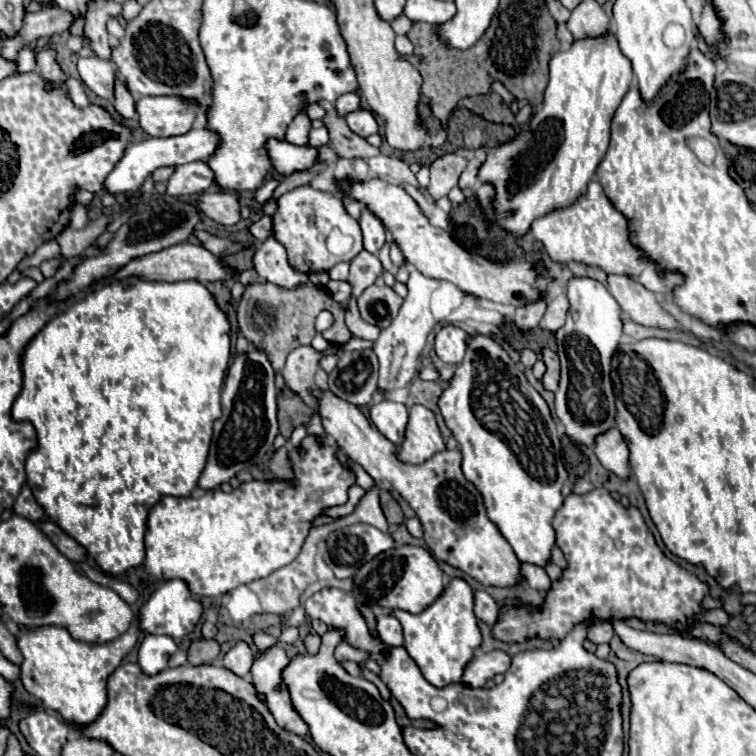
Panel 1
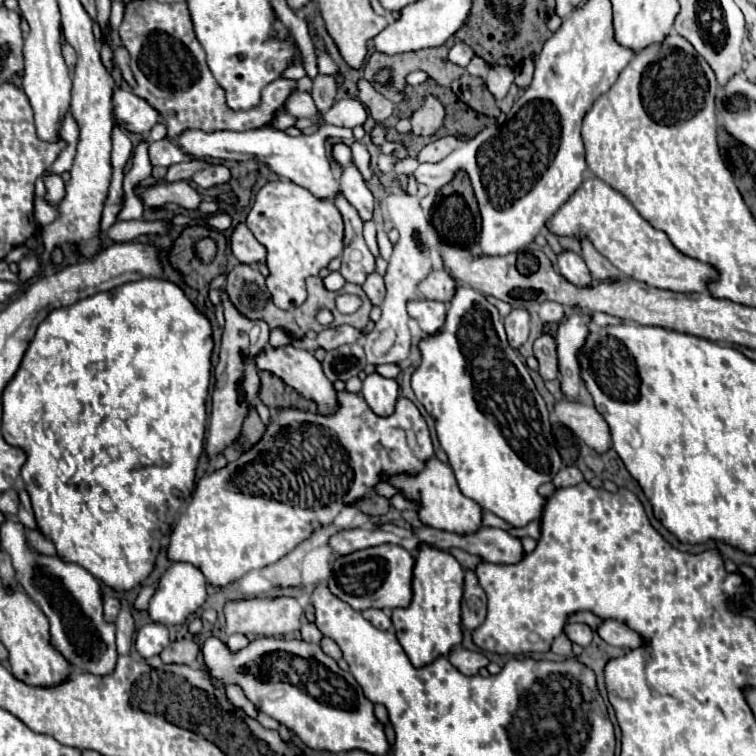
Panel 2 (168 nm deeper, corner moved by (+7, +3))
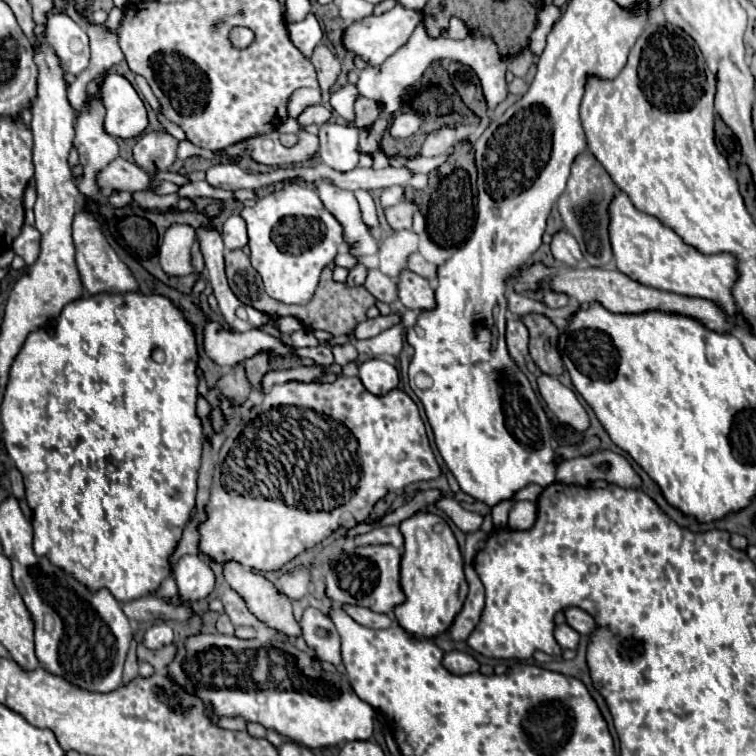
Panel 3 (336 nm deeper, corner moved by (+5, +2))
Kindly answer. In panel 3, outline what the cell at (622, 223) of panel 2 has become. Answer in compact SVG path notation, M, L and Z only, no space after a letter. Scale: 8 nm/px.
M619 192L611 202L611 224L609 224L611 246L615 254L617 270L627 274L645 286L675 292L691 298L705 298L715 302L729 320L737 316L737 304L733 298L733 286L739 278L737 258L729 252L703 254L697 248L683 242L683 238L659 218L645 214L633 206L627 194Z

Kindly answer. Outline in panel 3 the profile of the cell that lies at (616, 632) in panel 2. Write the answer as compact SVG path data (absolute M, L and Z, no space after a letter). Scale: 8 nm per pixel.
M565 608L563 614L565 614L567 624L569 624L573 630L577 630L579 634L587 636L587 634L593 632L595 622L593 622L593 618L591 618L585 610L581 610L581 608Z

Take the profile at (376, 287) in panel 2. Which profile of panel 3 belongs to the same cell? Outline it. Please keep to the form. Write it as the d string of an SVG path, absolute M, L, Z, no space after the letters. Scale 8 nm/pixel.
M367 270L367 280L363 286L381 302L387 302L387 304L397 302L395 280L385 276L381 270Z

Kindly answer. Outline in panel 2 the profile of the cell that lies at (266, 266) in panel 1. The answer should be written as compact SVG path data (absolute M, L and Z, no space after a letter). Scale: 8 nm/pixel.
M235 225L231 237L231 251L245 265L257 265L267 261L265 247L255 239L255 235L245 225Z

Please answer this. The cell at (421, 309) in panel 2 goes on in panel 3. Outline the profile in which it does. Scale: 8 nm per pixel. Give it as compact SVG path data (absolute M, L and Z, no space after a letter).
M407 268L401 270L401 274L399 274L397 296L407 310L419 312L419 308L435 308L433 288L429 286L427 278L423 278Z

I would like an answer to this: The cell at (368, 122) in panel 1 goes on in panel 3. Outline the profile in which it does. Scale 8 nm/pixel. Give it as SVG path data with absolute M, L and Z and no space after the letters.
M315 104L315 106L307 106L307 108L297 116L297 122L299 122L301 126L309 126L309 124L321 126L321 124L325 124L329 118L331 118L331 112L329 112L325 106Z

